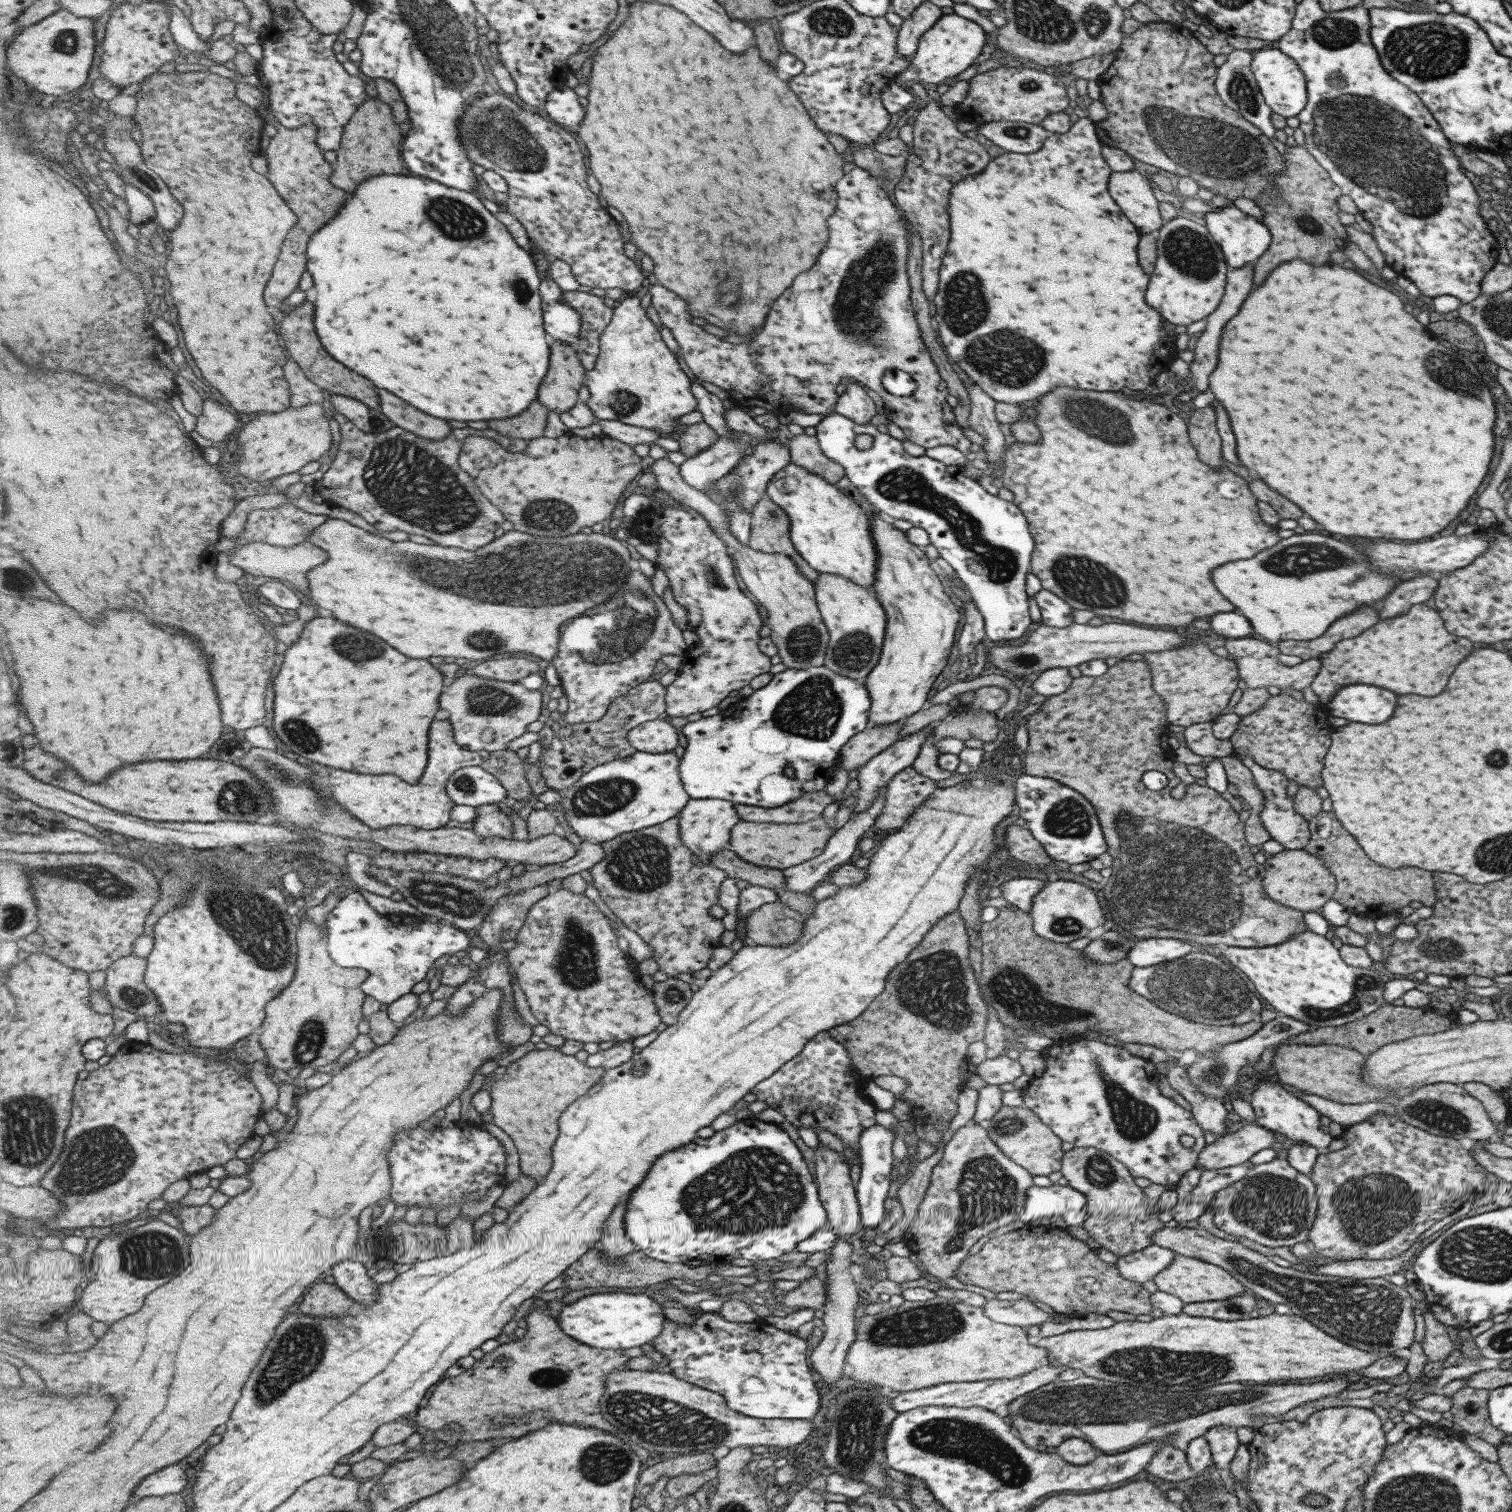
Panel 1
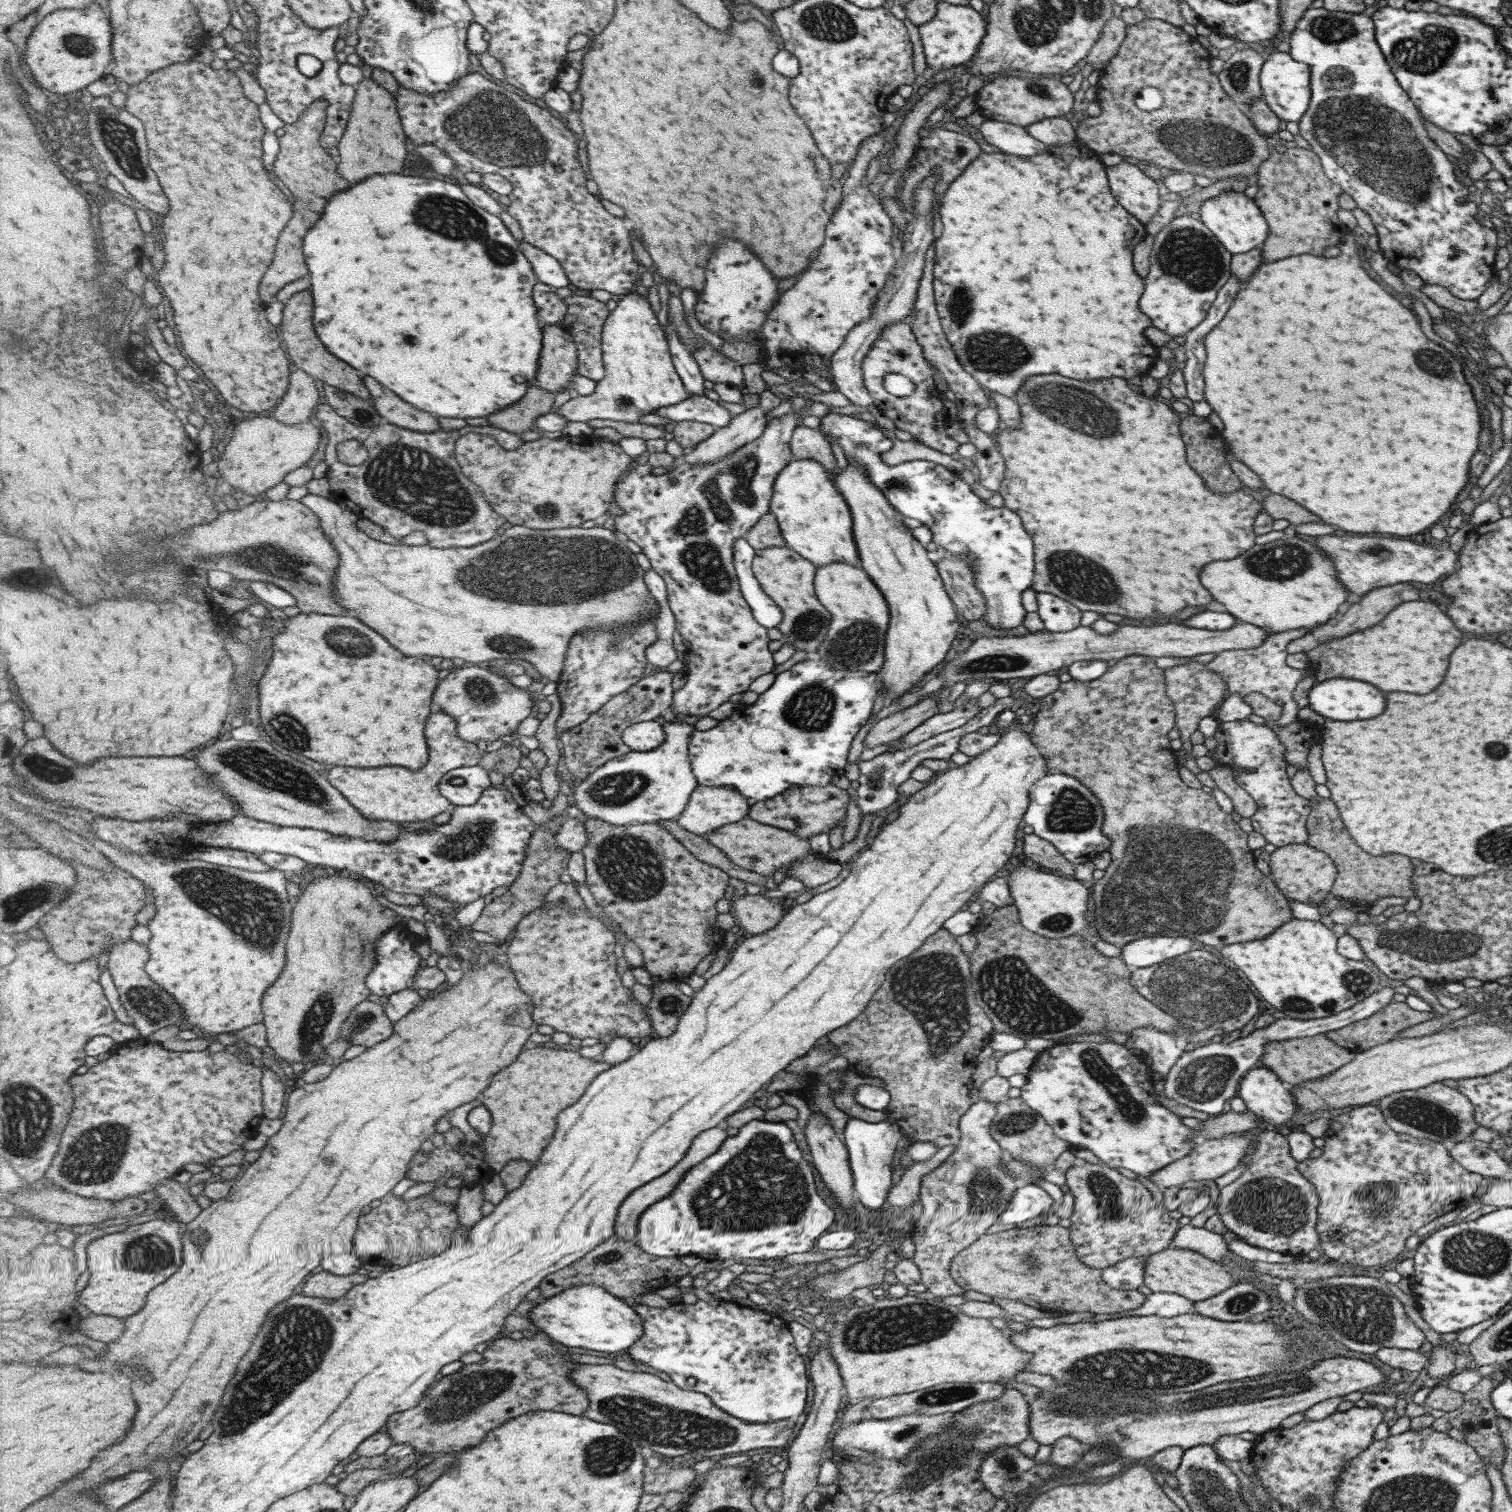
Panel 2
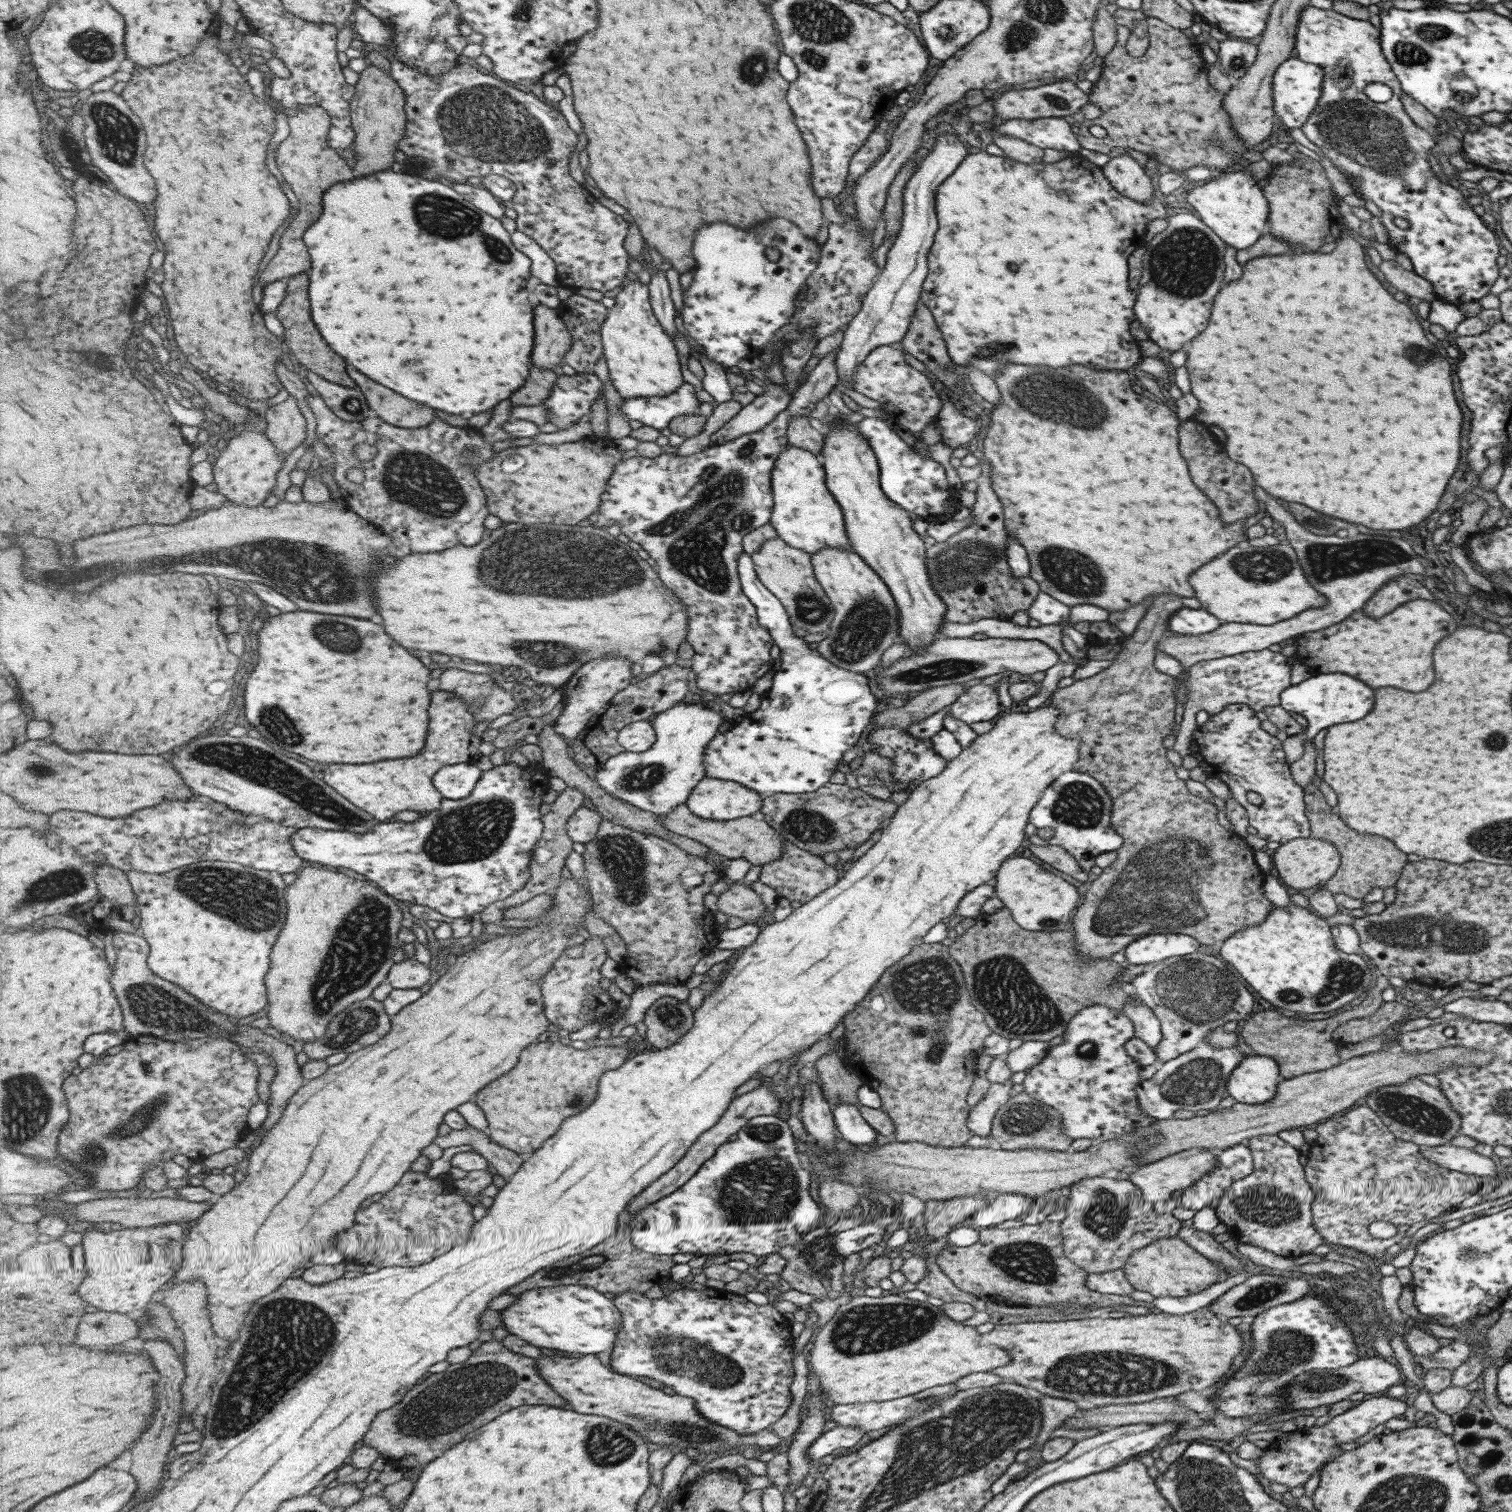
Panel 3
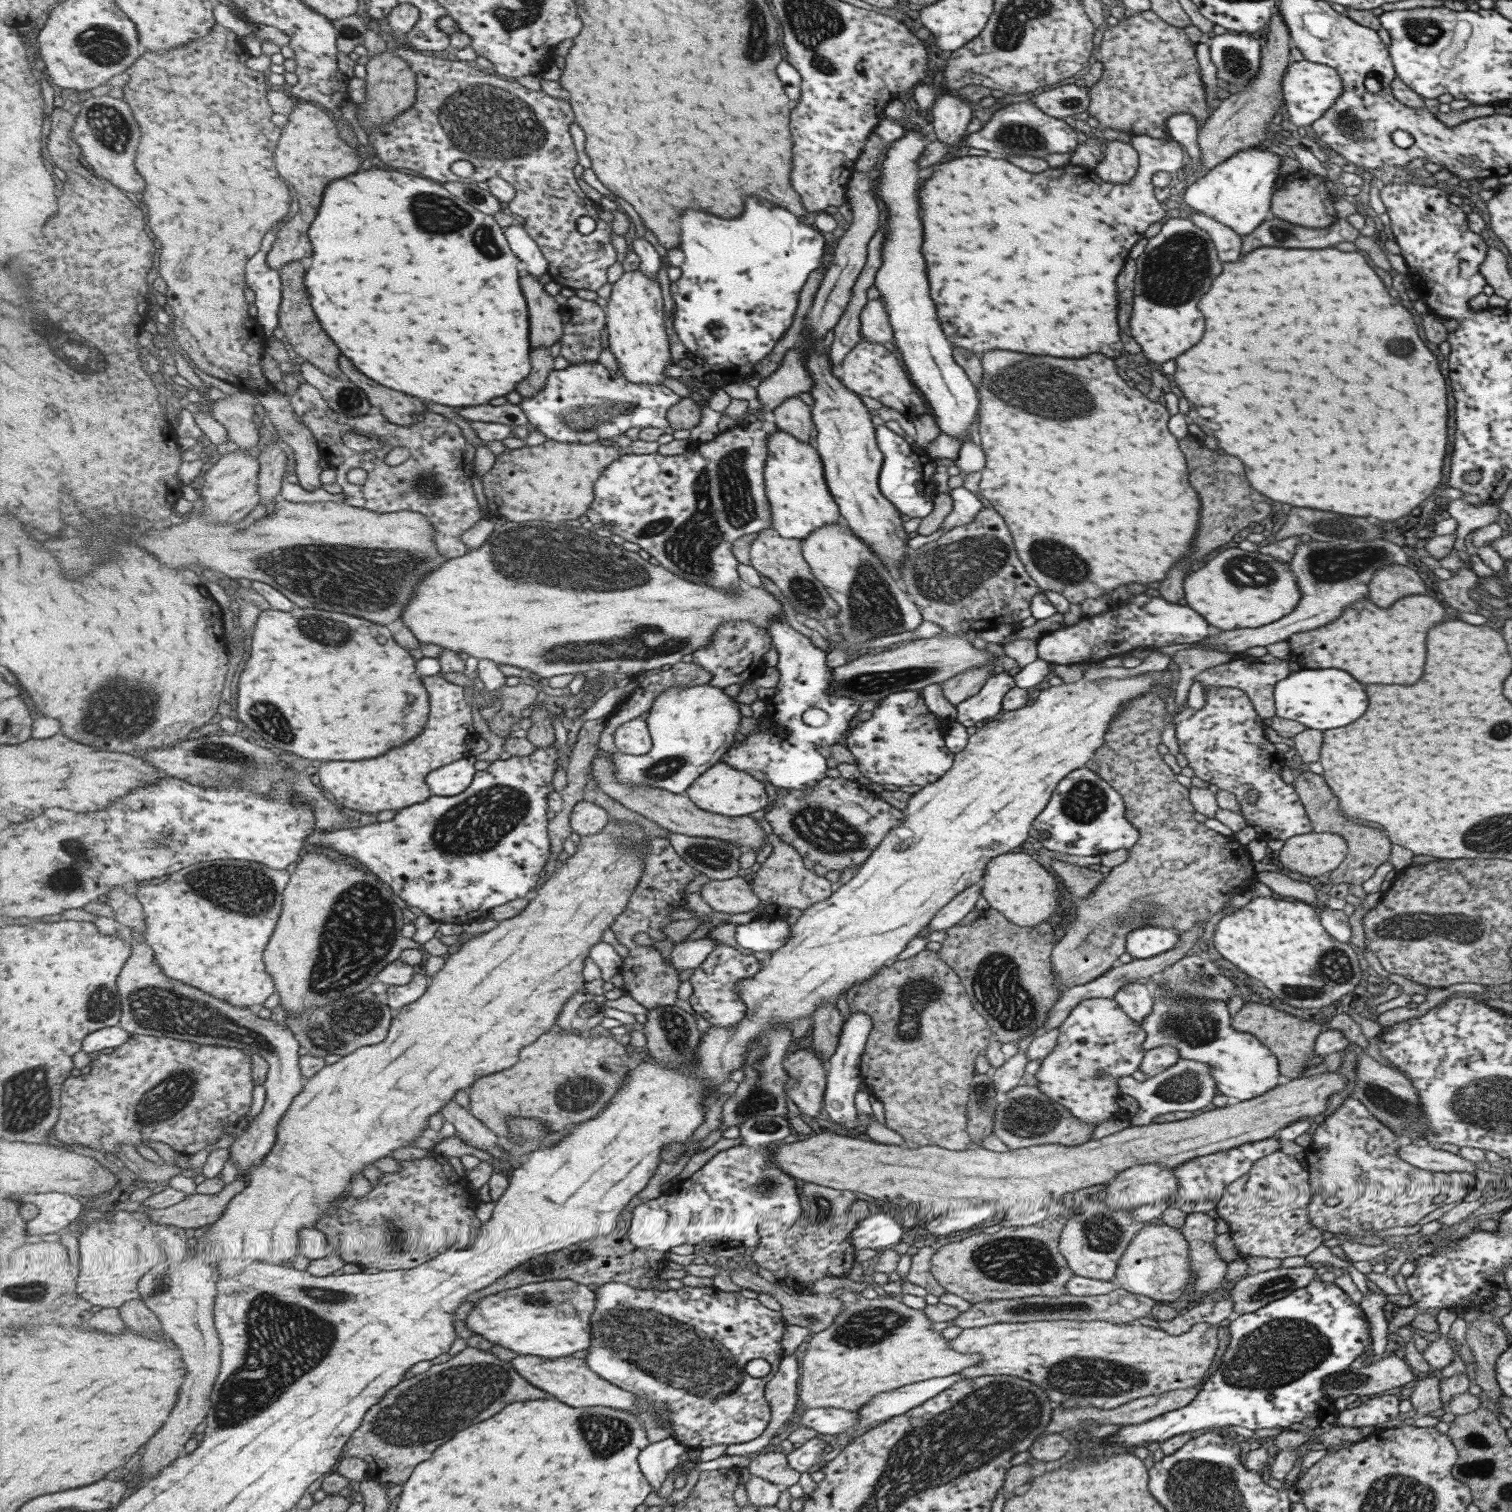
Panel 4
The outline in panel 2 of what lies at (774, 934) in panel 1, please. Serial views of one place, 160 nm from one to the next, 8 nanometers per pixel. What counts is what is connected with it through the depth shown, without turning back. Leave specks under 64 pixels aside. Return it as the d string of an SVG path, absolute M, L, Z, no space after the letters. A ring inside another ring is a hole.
M745 893L731 897L732 912L737 916L739 926L751 935L758 935L775 926L785 914L788 906L784 902L769 900L763 895Z

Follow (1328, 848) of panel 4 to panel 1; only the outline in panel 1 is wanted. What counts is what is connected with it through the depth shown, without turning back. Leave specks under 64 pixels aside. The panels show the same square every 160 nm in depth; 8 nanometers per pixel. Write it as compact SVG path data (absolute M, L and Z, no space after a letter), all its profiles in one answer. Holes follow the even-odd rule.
M1283 849L1272 854L1263 865L1264 876L1261 884L1265 897L1296 911L1320 912L1321 906L1331 899L1335 892L1336 881L1331 872L1323 868L1323 861L1303 849Z

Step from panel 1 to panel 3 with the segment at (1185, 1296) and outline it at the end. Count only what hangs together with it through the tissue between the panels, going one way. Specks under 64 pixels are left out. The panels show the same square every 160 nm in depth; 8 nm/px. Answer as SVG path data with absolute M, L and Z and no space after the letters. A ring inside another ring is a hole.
M1179 1237L1160 1238L1134 1250L1122 1266L1124 1277L1134 1290L1148 1292L1154 1297L1183 1297L1199 1293L1200 1290L1218 1282L1224 1276L1219 1273L1216 1263L1195 1252Z

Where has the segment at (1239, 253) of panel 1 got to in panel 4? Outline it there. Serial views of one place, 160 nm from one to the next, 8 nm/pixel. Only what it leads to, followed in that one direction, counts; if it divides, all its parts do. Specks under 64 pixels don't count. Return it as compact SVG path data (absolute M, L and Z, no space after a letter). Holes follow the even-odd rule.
M1261 146L1234 152L1222 163L1210 168L1201 178L1197 178L1191 186L1185 187L1182 203L1228 226L1239 236L1248 235L1253 228L1257 228L1271 216L1270 200L1273 194L1271 187L1274 181L1280 178L1277 172L1279 162L1280 156L1267 152Z

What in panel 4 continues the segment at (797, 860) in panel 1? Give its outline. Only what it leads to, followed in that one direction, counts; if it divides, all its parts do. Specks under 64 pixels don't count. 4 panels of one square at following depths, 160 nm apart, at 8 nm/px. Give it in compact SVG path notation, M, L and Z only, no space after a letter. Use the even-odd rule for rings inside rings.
M597 752L592 762L591 779L598 782L597 789L612 796L627 808L646 816L649 820L656 822L659 827L671 832L687 836L709 837L718 840L726 840L729 843L738 844L748 850L757 850L763 844L768 829L751 816L732 817L709 812L707 809L699 808L695 801L686 793L677 794L670 790L652 787L649 785L630 785L622 783L616 775L618 768L615 766L614 755L611 753Z

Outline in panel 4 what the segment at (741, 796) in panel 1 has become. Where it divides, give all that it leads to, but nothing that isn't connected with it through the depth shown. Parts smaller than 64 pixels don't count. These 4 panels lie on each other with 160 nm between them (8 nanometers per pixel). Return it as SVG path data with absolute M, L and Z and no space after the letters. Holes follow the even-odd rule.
M783 618L773 619L769 623L769 629L772 640L772 648L778 654L777 665L775 669L779 673L779 680L777 684L777 692L769 697L769 702L773 708L765 709L763 715L763 722L759 724L759 731L756 728L754 735L749 735L743 742L735 741L735 745L731 747L730 752L722 758L722 762L729 763L736 769L751 773L756 779L762 783L770 782L775 788L788 788L795 790L808 789L814 787L822 778L825 778L825 770L827 770L826 759L816 750L817 746L831 746L840 743L847 732L851 730L853 725L853 716L861 702L851 699L843 699L839 696L830 696L826 694L826 686L831 682L831 669L825 665L826 653L821 649L815 648L809 639L789 627ZM807 708L819 708L827 714L827 719L823 725L818 727L811 727L805 725L801 721L801 714Z

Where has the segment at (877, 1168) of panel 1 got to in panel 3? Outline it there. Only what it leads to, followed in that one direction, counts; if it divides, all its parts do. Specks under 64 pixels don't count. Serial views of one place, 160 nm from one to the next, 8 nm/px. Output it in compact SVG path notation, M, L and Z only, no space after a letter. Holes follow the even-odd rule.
M837 1104L831 1108L833 1123L835 1123L835 1128L839 1131L842 1140L847 1141L855 1148L876 1146L877 1132L865 1123L855 1106Z

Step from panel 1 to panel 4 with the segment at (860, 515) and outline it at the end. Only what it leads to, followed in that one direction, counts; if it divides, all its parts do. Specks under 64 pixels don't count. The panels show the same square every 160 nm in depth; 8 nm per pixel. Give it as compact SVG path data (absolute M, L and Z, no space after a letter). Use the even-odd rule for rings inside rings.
M778 428L766 438L765 446L764 493L771 500L770 516L775 516L775 524L770 527L783 537L802 541L816 528L840 522L838 506L828 491L817 449Z

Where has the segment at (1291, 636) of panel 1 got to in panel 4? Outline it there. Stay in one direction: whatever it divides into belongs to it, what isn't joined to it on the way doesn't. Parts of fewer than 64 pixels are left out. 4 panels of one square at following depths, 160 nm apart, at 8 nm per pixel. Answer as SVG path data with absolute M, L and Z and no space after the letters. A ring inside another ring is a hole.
M1238 547L1225 549L1203 568L1191 572L1183 580L1183 592L1187 606L1201 615L1212 630L1219 631L1258 628L1273 623L1293 612L1301 598L1287 563Z

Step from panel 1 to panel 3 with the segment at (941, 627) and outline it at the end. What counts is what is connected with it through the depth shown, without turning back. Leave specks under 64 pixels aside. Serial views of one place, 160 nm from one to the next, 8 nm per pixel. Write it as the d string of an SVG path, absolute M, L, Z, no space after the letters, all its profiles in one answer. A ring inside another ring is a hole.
M828 416L825 422L828 423L827 433L820 452L824 483L841 509L850 549L863 559L889 589L897 608L899 638L907 647L906 654L922 651L939 636L945 616L945 605L935 595L925 570L926 546L911 528L908 512L881 492L877 459L867 439L856 431L855 425L830 421Z

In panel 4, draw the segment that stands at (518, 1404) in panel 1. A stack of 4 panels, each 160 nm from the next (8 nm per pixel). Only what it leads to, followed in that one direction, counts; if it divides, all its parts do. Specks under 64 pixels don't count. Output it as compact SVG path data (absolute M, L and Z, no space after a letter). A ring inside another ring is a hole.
M467 1347L448 1361L431 1366L429 1372L405 1379L387 1392L379 1404L368 1410L363 1424L355 1430L350 1442L343 1448L340 1459L362 1458L368 1464L365 1477L376 1480L383 1488L393 1488L399 1482L409 1480L417 1464L429 1460L441 1444L449 1442L461 1430L495 1416L510 1404L549 1397L551 1395L548 1392L523 1378L512 1365L512 1361L499 1360L488 1351Z

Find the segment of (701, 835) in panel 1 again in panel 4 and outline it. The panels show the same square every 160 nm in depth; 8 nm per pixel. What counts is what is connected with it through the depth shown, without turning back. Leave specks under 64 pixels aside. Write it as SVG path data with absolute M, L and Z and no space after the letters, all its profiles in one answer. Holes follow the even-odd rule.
M726 762L717 763L703 773L685 793L699 805L699 808L732 817L749 816L767 804L763 783L751 773L736 769Z

